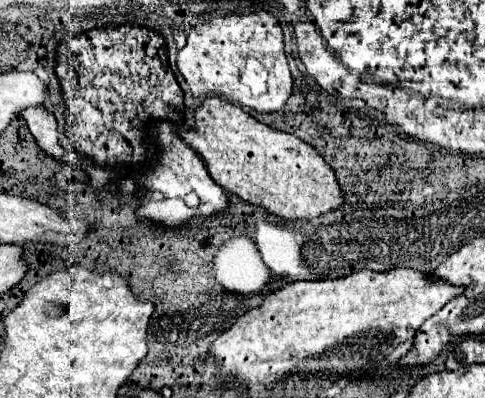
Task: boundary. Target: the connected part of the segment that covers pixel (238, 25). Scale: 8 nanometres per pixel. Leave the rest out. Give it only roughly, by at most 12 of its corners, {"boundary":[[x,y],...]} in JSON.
{"boundary":[[265,10],[197,24],[177,54],[193,94],[257,112],[293,92]]}

